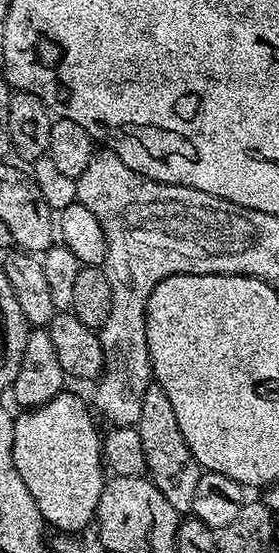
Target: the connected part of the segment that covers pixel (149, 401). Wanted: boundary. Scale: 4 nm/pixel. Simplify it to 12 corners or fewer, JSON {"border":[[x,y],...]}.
{"border":[[152,383],[137,428],[146,476],[190,514],[201,470]]}

